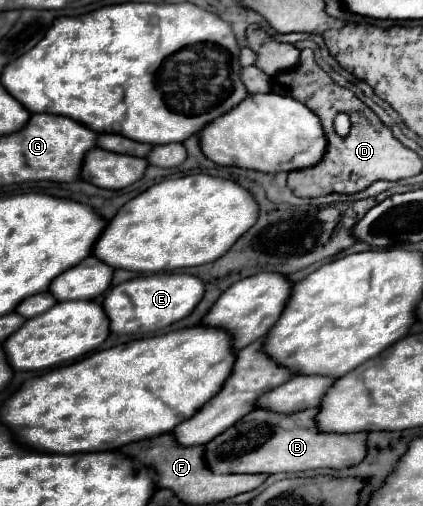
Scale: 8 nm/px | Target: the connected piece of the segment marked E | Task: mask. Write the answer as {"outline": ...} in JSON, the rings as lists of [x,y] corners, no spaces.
{"outline":[[[159,272],[127,280],[113,286],[103,300],[103,308],[111,322],[111,332],[115,334],[151,334],[173,322],[189,316],[205,294],[205,284],[201,278],[191,274]]]}

